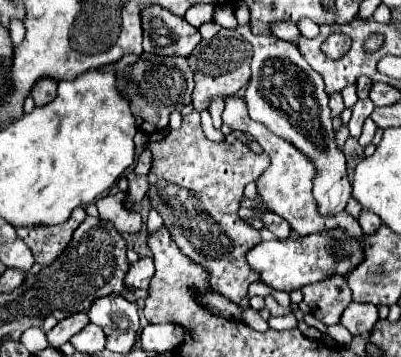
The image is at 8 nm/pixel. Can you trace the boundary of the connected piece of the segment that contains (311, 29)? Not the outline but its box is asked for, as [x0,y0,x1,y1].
[297,18,319,38]

